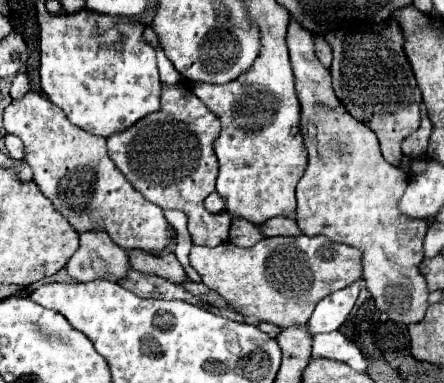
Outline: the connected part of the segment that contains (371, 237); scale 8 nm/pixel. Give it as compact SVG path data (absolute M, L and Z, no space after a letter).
M290 18L288 24L288 50L290 50L290 62L292 70L296 76L296 92L298 100L302 104L302 134L304 142L308 148L308 168L298 182L296 188L296 198L298 198L298 208L296 208L296 222L302 234L306 236L316 236L324 234L334 242L342 242L354 248L360 248L364 252L364 282L366 288L370 290L378 310L386 312L392 322L398 324L416 324L424 320L426 308L428 308L428 286L426 278L420 272L420 262L424 260L422 252L422 242L428 232L428 222L420 218L410 218L400 212L398 202L400 196L404 194L410 176L402 172L400 168L388 164L380 152L376 134L354 120L346 108L336 100L334 90L332 90L332 80L328 68L320 64L320 60L314 54L314 42L312 34L304 30L294 18Z

